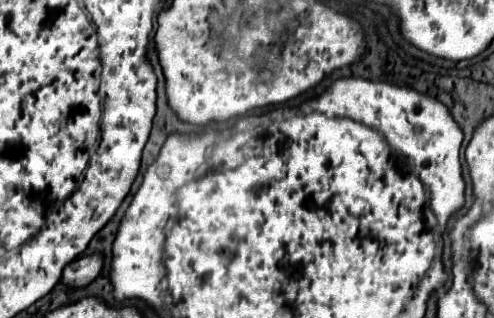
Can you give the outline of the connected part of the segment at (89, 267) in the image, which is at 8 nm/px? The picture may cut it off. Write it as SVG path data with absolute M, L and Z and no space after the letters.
M92 253L92 255L84 255L78 257L76 261L72 261L64 273L62 273L62 281L68 285L76 285L76 287L84 287L90 281L94 281L104 265L104 255L102 253Z

